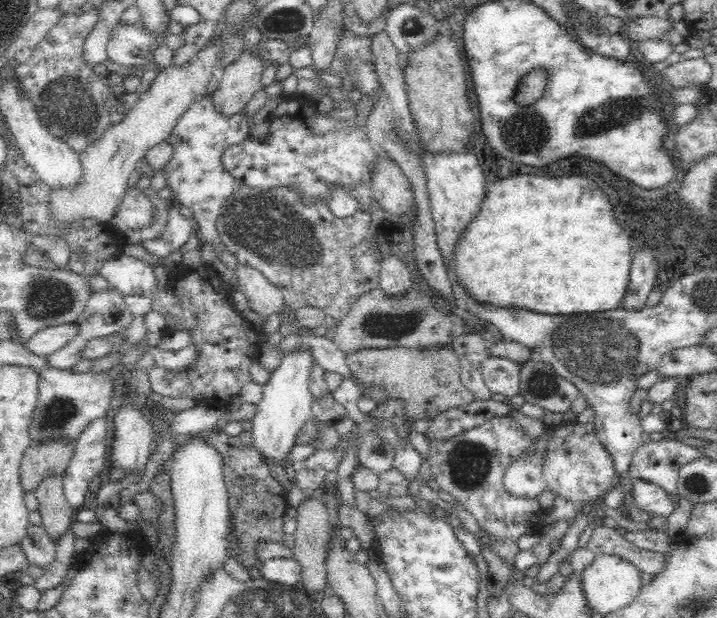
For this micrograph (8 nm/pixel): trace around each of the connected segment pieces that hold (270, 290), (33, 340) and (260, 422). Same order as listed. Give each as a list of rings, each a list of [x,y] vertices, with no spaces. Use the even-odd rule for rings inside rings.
[[[238,265],[236,273],[238,290],[247,296],[252,311],[267,317],[282,309],[284,306],[282,291],[258,269]]]
[[[76,321],[48,326],[48,328],[40,329],[36,334],[33,334],[25,347],[38,356],[49,356],[60,350],[62,346],[66,346],[77,335],[77,330]]]
[[[300,346],[292,352],[284,351],[280,365],[271,372],[268,382],[263,385],[263,398],[256,404],[256,413],[250,416],[254,422],[251,431],[254,448],[262,457],[284,464],[284,458],[295,445],[298,432],[306,421],[312,421],[313,397],[309,392],[309,380],[314,364],[309,346]]]

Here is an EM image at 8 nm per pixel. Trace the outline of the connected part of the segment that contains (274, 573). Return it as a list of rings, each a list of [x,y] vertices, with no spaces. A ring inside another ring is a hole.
[[[293,556],[290,558],[272,558],[259,562],[255,573],[272,580],[272,582],[279,582],[288,586],[301,584],[301,566]]]

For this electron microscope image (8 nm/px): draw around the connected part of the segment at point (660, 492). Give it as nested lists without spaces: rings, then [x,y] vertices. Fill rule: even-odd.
[[[635,479],[632,494],[634,505],[642,511],[668,517],[675,510],[675,504],[670,499],[668,492],[649,480]]]

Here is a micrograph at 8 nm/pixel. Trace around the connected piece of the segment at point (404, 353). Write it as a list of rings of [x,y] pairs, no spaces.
[[[450,345],[408,349],[404,347],[374,349],[364,348],[346,355],[352,375],[366,387],[384,387],[388,399],[400,399],[406,407],[410,421],[434,419],[446,410],[469,404],[474,394],[462,383],[459,371],[459,356]]]

